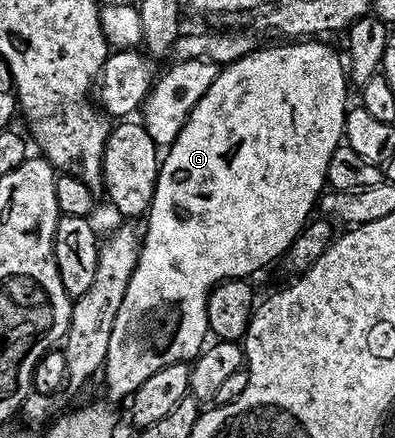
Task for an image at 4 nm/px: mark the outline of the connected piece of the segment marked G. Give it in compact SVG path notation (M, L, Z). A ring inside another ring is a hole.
M287 41L282 44L284 47L267 47L264 51L256 49L251 54L241 57L236 63L226 64L213 81L213 85L209 85L205 97L201 97L201 101L197 101L197 105L189 113L177 141L173 141L173 145L166 148L159 165L151 209L145 216L147 232L142 232L139 259L136 261L136 267L132 269L124 300L121 301L116 321L113 322L113 329L109 334L107 359L101 368L101 376L103 375L104 381L107 382L109 398L126 400L134 395L141 381L153 377L157 369L194 360L209 339L207 298L211 288L225 282L226 279L247 279L254 271L269 266L274 259L276 262L287 252L289 245L312 218L319 197L325 190L329 157L333 157L335 150L344 142L343 122L349 110L349 103L346 103L349 79L345 74L344 60L342 58L339 60L338 53L323 43L326 42Z

